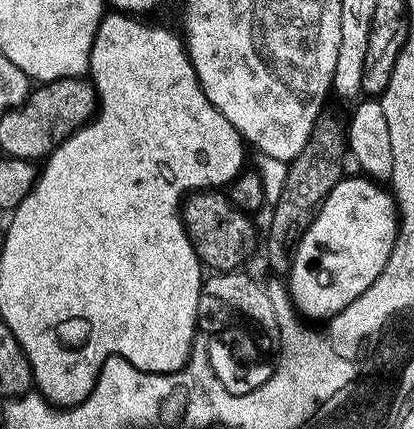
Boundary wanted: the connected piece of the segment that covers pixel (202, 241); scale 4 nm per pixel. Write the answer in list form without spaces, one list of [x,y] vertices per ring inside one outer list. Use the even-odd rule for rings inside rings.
[[[202,191],[192,194],[183,206],[185,230],[199,255],[202,266],[214,274],[231,273],[242,268],[253,249],[257,233],[253,230],[250,214],[234,209],[224,192]],[[225,196],[225,197],[224,197]]]

